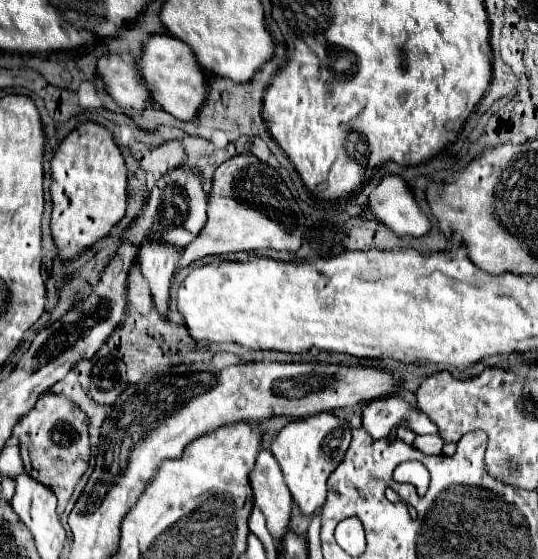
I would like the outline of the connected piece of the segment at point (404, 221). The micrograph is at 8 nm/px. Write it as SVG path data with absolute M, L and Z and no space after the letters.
M387 174L385 180L381 180L373 194L371 194L371 200L369 200L369 210L377 216L379 222L383 222L389 230L393 230L397 236L415 236L415 238L421 238L425 236L429 230L431 230L431 222L429 218L425 216L425 212L417 206L407 182L401 178L401 176L395 176L395 174Z

